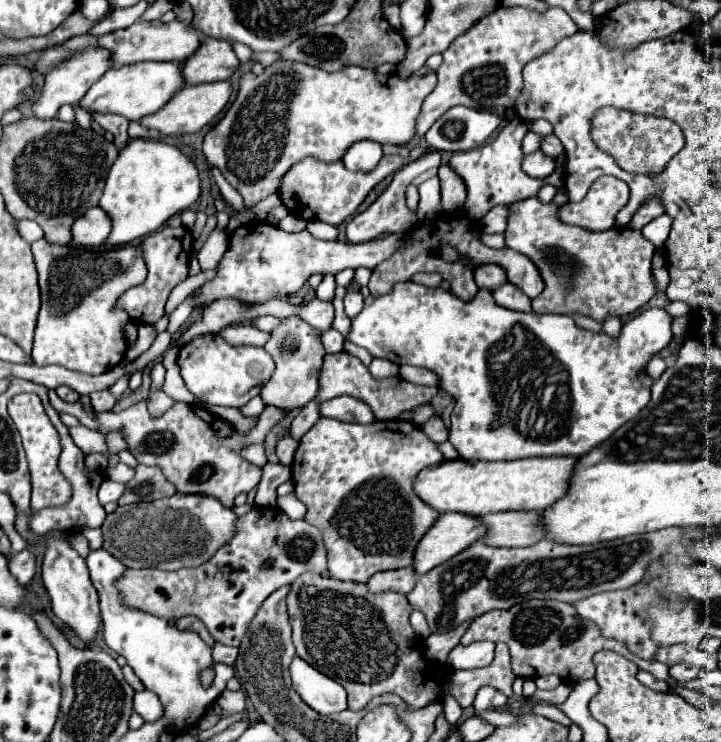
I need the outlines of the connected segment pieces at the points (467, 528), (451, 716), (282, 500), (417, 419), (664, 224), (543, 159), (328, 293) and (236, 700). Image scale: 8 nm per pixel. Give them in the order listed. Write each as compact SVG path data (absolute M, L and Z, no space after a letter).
M444 513L430 533L426 533L426 537L418 543L414 557L416 573L428 573L436 565L442 565L468 549L472 543L480 541L484 535L486 525L478 517L466 513Z
M446 697L446 701L444 701L444 713L446 713L448 723L456 725L456 721L458 721L460 715L462 715L462 707L460 707L458 703L454 703L452 697Z
M288 493L288 495L284 495L284 497L278 497L278 507L280 507L288 517L294 517L294 519L302 519L302 517L306 515L304 503L300 503L294 493Z
M431 404L417 407L413 412L413 422L416 425L425 423L428 419L436 415L436 411Z
M660 215L656 217L654 221L650 221L644 229L642 229L642 235L652 241L656 247L662 247L668 233L670 233L670 227L672 227L672 219L668 215Z
M536 151L536 153L530 153L524 157L524 165L522 169L530 175L530 177L548 177L552 171L554 171L554 159L552 157L546 157L542 151Z
M326 273L322 283L318 285L316 289L316 295L324 301L332 301L334 299L334 289L336 289L336 283L334 283L334 275L332 273Z
M226 689L220 697L218 697L218 705L222 707L224 713L238 713L246 707L246 691L238 689L238 691L230 691Z

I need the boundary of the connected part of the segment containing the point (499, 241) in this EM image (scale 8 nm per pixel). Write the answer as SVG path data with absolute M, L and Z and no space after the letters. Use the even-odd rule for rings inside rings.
M480 231L479 237L480 241L490 248L501 249L505 247L504 235L488 235L488 233Z

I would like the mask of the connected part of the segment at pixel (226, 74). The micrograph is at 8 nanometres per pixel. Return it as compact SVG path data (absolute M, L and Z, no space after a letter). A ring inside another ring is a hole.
M206 37L198 53L194 53L194 57L184 61L182 73L186 73L188 85L198 85L198 83L230 79L232 73L238 71L238 67L240 67L240 61L230 41Z

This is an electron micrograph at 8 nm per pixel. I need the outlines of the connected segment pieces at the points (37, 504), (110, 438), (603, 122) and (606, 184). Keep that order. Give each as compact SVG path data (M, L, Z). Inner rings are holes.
M22 393L16 395L10 405L10 417L16 423L20 435L22 435L22 445L26 449L26 457L28 457L28 467L30 467L30 475L32 475L32 499L30 499L30 511L36 513L40 509L46 507L60 507L66 505L70 501L72 489L70 483L66 481L66 477L60 473L58 469L58 459L62 453L62 445L60 445L60 435L56 431L56 427L50 423L42 401L38 395L30 395L30 393Z
M110 431L106 436L106 443L110 451L114 451L114 453L120 453L120 451L124 451L124 449L128 449L128 443L126 443L126 439L124 439L124 435L118 431Z
M606 107L596 113L592 121L592 137L596 145L602 147L602 151L610 153L622 169L632 173L662 171L666 161L670 161L684 147L684 135L680 127L674 125L670 119L636 115L614 107Z
M602 175L580 203L560 207L560 219L590 231L606 231L614 227L616 213L628 203L630 189L624 181Z

